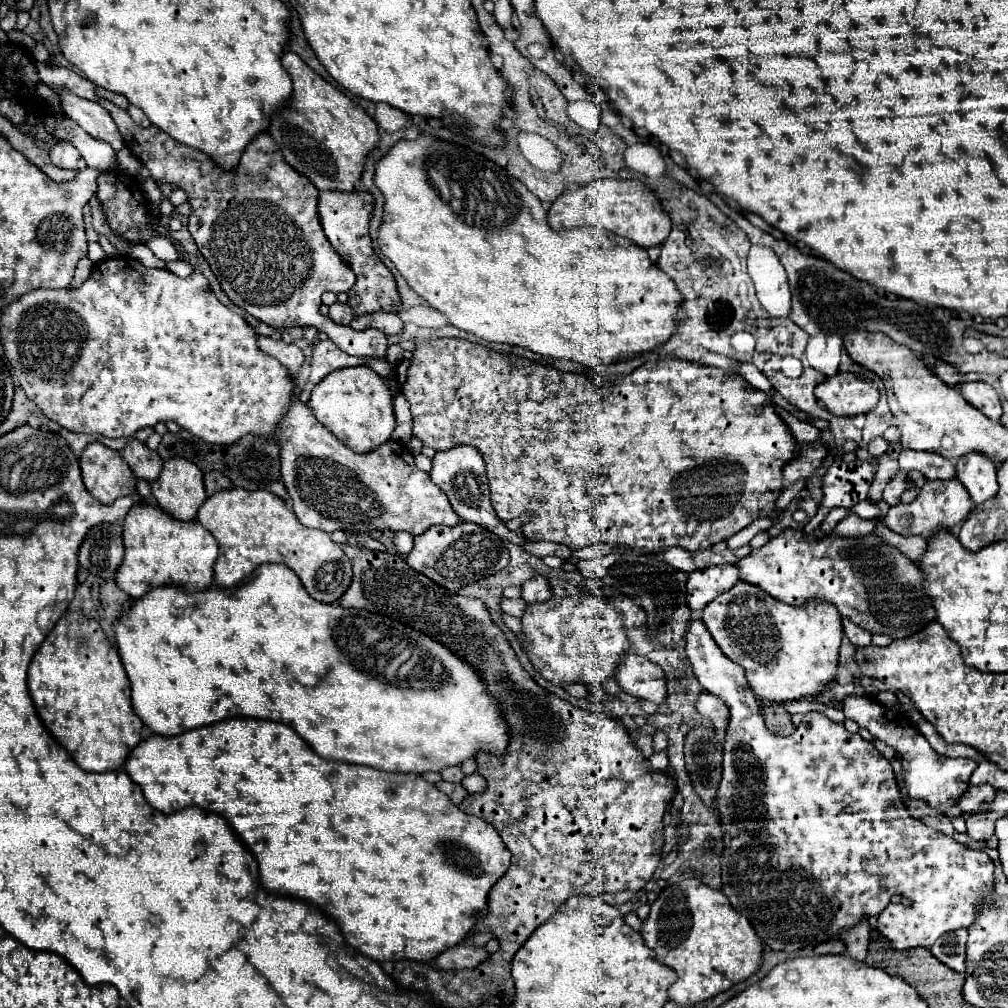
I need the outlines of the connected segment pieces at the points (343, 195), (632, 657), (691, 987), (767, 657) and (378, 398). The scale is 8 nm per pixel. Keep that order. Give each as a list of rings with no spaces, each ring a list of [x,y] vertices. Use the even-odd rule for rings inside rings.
[[[320,192],[318,212],[326,238],[332,244],[332,248],[340,254],[340,258],[356,274],[356,284],[348,290],[348,302],[346,302],[356,318],[374,312],[400,312],[400,294],[394,276],[376,256],[368,234],[372,210],[374,210],[374,198],[368,192]]]
[[[628,654],[624,658],[624,662],[618,666],[616,682],[624,692],[642,700],[650,700],[654,704],[662,704],[666,700],[664,670],[652,660],[638,654]]]
[[[694,878],[664,888],[640,932],[644,944],[654,950],[656,960],[678,974],[678,980],[668,990],[670,1000],[678,1006],[710,1000],[734,984],[748,980],[762,966],[764,944],[750,922],[730,906],[720,890],[712,890]]]
[[[738,582],[704,610],[704,624],[726,658],[746,670],[758,700],[792,702],[826,690],[838,674],[842,616],[832,604],[788,606],[748,582]],[[778,636],[778,640],[776,640]]]
[[[368,366],[342,368],[328,374],[320,384],[314,386],[308,406],[316,420],[354,452],[376,450],[380,444],[390,440],[390,434],[396,428],[392,392],[386,386],[386,380]]]

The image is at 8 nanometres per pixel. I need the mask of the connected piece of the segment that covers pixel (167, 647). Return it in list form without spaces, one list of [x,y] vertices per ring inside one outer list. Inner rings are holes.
[[[262,564],[256,568],[254,574],[244,578],[240,584],[228,590],[220,590],[216,586],[188,594],[180,590],[178,586],[162,586],[154,588],[152,592],[144,594],[140,600],[132,604],[132,608],[126,612],[124,618],[120,618],[114,624],[118,652],[122,658],[122,664],[128,672],[130,684],[132,684],[132,706],[134,712],[140,716],[140,720],[160,736],[178,736],[186,730],[194,730],[200,726],[208,726],[214,722],[222,722],[228,718],[260,718],[260,720],[272,720],[290,726],[296,730],[310,748],[326,758],[326,760],[344,760],[352,764],[370,766],[384,772],[412,772],[412,774],[426,774],[426,772],[440,772],[448,766],[460,766],[464,760],[474,758],[478,752],[490,752],[490,754],[504,754],[506,746],[510,742],[510,730],[500,714],[500,704],[496,698],[488,694],[488,686],[484,686],[484,678],[472,670],[466,662],[460,662],[452,650],[446,646],[440,646],[434,638],[428,638],[426,634],[420,634],[420,630],[414,630],[410,626],[404,626],[402,622],[390,620],[386,616],[368,612],[368,610],[356,610],[356,608],[342,608],[338,604],[324,604],[316,602],[300,584],[294,570],[288,570],[284,564]],[[380,654],[404,654],[404,658],[394,666],[384,666],[384,678],[372,678],[372,674],[364,674],[360,666],[364,662],[376,662]]]

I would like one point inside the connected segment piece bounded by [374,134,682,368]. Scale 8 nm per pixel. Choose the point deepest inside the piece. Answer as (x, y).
(587, 295)

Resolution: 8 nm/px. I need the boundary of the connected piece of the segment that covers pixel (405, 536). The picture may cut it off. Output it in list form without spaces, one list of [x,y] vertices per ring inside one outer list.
[[[398,532],[398,534],[392,536],[392,542],[394,542],[398,554],[400,554],[400,556],[406,556],[406,554],[412,550],[414,538],[412,538],[408,532]]]

